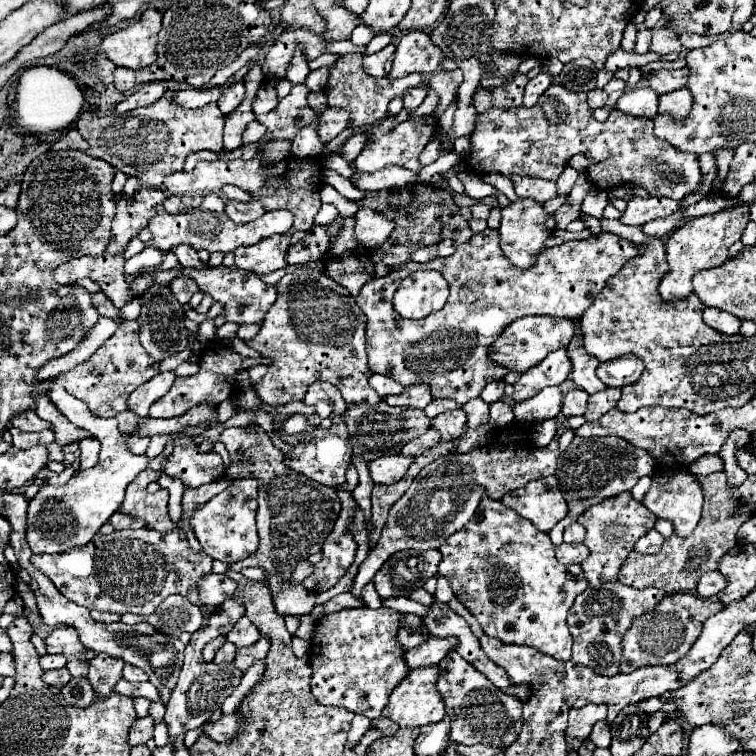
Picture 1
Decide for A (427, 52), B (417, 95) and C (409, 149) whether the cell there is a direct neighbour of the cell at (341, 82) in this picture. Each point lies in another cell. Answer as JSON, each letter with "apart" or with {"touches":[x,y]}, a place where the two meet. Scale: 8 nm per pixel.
{"A":{"touches":[406,74]},"B":{"touches":[413,87]},"C":{"touches":[376,123]}}

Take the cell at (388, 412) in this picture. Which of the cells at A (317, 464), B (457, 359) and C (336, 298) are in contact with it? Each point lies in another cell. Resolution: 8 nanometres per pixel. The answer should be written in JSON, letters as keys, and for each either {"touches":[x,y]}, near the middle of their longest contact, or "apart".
{"A":{"touches":[348,435]},"B":"apart","C":{"touches":[364,402]}}

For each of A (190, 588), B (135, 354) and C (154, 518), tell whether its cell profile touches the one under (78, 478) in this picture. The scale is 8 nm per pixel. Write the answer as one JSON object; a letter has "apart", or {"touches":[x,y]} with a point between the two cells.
{"A":{"touches":[67,550]},"B":{"touches":[83,402]},"C":{"touches":[127,487]}}

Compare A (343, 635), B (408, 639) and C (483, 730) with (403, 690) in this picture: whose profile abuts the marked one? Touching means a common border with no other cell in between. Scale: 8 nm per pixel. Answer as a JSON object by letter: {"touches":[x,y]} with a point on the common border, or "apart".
{"A":{"touches":[392,690]},"B":"apart","C":{"touches":[439,692]}}

